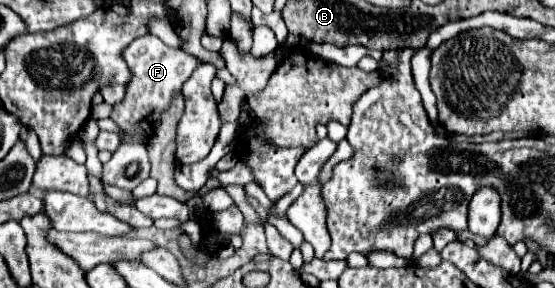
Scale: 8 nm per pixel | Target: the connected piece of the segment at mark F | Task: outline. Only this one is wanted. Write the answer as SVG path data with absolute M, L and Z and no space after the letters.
M144 35L144 37L138 37L134 43L130 43L124 51L124 61L128 63L128 67L132 69L134 77L130 79L130 83L126 85L126 97L122 103L114 105L114 111L110 115L110 119L120 125L128 135L132 137L126 137L124 141L130 141L130 143L140 143L142 135L150 135L154 131L154 125L150 123L148 115L152 111L156 111L156 117L158 113L166 111L170 101L172 101L172 95L178 93L184 85L184 81L192 75L192 71L202 63L200 59L188 55L186 51L182 49L172 49L168 47L164 41L160 41L156 35Z

